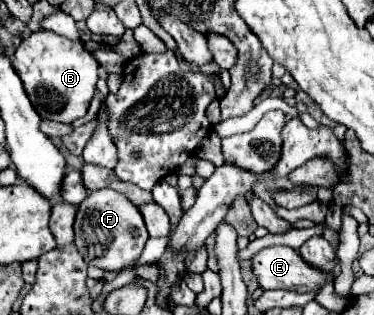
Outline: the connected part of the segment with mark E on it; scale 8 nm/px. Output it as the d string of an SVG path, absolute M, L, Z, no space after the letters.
M267 247L253 257L253 271L261 289L285 289L285 291L321 291L327 281L333 279L329 271L317 271L309 267L301 255L291 247Z

